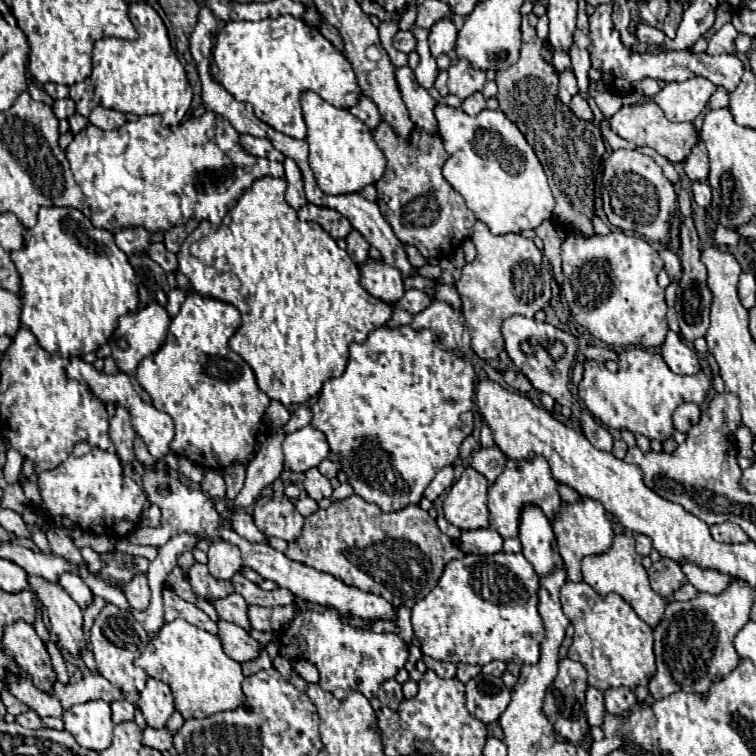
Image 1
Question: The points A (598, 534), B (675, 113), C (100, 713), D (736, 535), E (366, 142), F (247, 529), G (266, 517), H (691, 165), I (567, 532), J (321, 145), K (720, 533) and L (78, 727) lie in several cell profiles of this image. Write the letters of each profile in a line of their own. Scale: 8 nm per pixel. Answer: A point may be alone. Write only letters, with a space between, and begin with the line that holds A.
A I
B
C L
D K
E J
F
G
H

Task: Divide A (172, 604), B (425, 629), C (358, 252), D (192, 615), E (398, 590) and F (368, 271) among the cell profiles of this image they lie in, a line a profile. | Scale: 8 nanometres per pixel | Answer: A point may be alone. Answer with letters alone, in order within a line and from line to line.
A D
B
C
E
F

